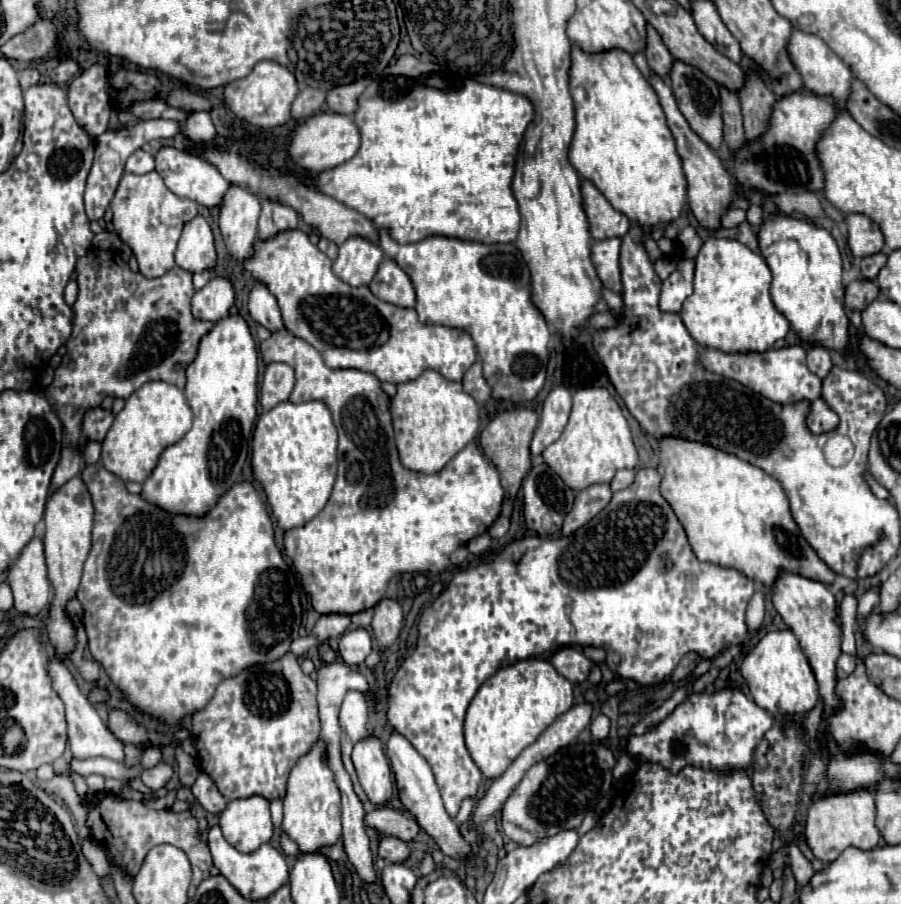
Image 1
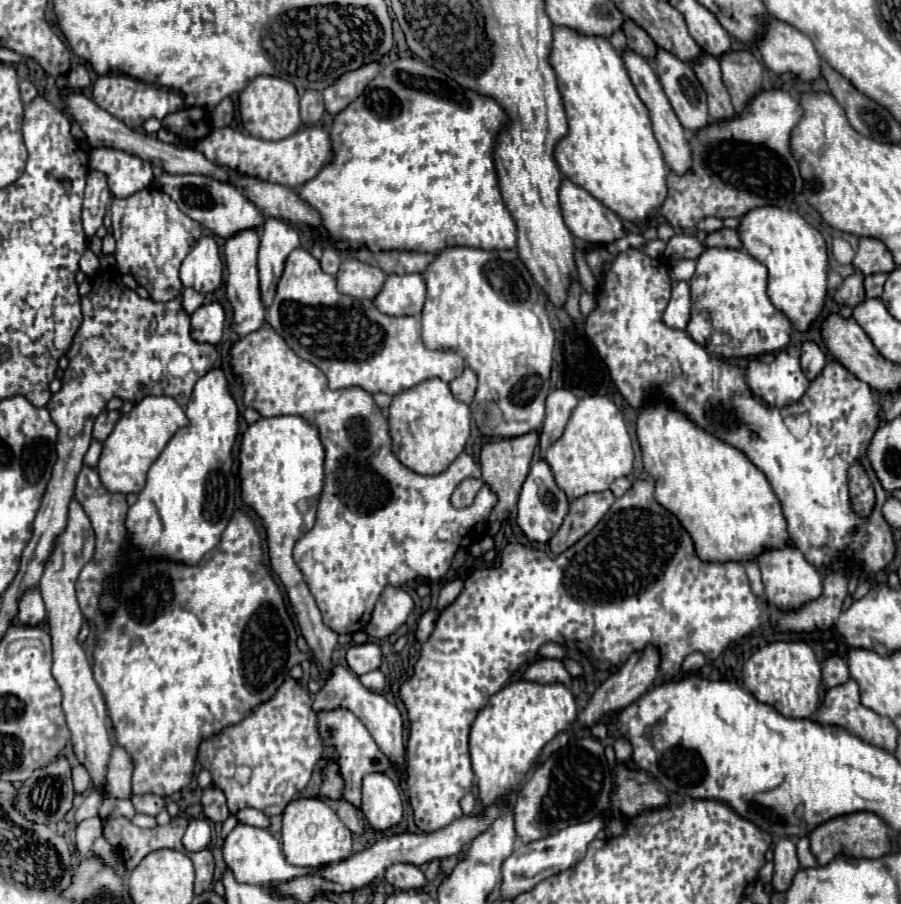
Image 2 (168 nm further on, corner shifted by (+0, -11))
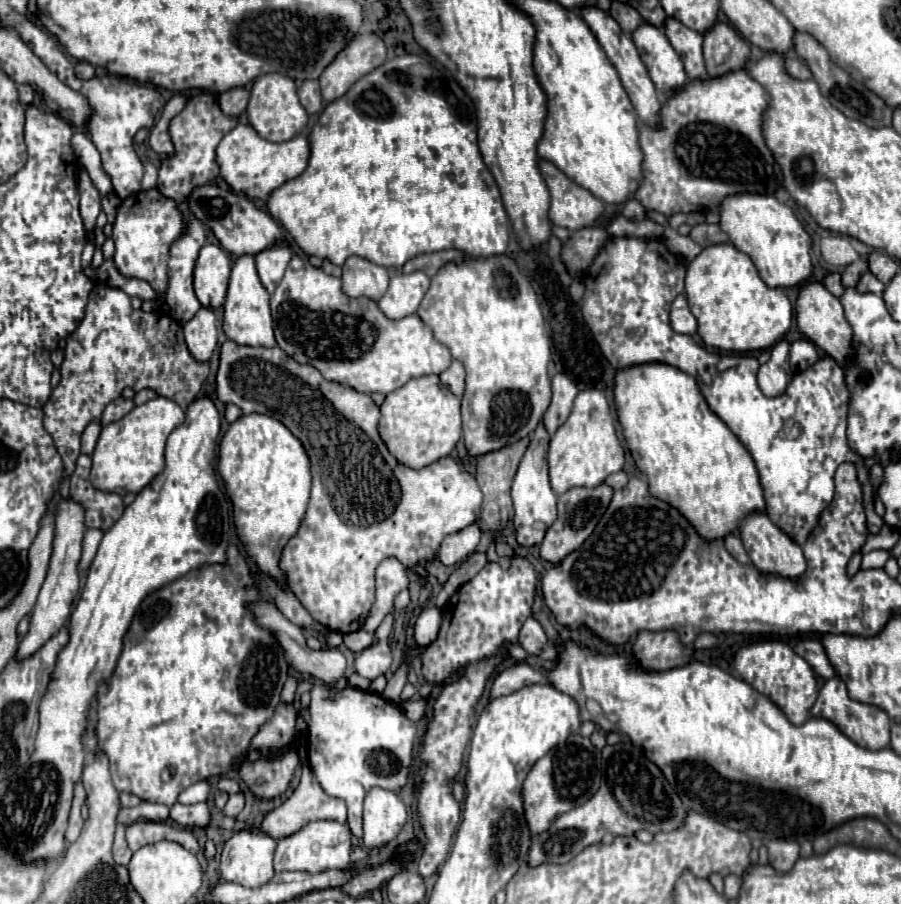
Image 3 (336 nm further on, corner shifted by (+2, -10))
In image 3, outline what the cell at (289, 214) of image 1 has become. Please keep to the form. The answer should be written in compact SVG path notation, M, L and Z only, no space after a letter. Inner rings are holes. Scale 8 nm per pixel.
M278 240L278 244L272 244L270 248L254 256L260 282L268 290L268 294L272 294L280 284L290 258L292 258L292 250L290 250L290 244L284 240Z

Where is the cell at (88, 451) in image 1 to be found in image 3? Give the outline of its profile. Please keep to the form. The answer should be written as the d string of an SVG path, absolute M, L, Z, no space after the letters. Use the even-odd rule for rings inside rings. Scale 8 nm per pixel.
M94 420L94 422L90 422L88 426L86 426L86 430L84 430L84 434L82 434L82 452L84 454L92 454L94 452L94 446L96 446L96 440L98 440L98 436L100 436L100 424Z

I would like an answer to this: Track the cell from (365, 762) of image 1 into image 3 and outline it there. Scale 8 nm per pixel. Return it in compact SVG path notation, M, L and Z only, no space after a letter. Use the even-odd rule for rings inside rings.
M370 788L364 798L364 846L382 846L398 836L406 822L406 806L396 792Z

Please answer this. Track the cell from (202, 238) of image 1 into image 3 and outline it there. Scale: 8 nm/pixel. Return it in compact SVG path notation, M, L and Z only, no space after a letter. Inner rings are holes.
M204 244L194 266L194 292L204 308L224 304L230 276L230 256L218 244Z

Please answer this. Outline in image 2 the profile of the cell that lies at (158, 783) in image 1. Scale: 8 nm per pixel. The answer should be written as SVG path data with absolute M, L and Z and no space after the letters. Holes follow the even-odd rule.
M84 465L78 473L74 495L96 533L94 559L82 569L76 581L80 611L96 625L98 631L92 665L94 679L108 707L116 745L124 747L126 751L136 749L132 791L136 795L152 793L168 797L192 781L198 745L218 735L222 729L250 717L254 707L270 701L280 685L288 679L288 671L306 657L296 647L296 629L278 585L264 567L258 531L246 513L234 513L232 521L222 533L220 545L206 553L198 565L180 565L164 559L138 563L126 575L122 589L118 591L118 609L110 617L104 617L98 607L98 599L104 589L104 579L122 571L120 559L126 549L124 517L128 503L126 495L104 489L98 471L88 465Z

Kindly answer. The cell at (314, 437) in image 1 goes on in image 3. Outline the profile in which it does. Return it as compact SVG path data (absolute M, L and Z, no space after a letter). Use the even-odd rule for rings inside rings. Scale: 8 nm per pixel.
M248 414L228 426L220 442L220 476L232 498L234 522L240 540L260 570L288 590L280 568L282 548L298 532L310 500L310 458L302 442L278 420L266 414Z

